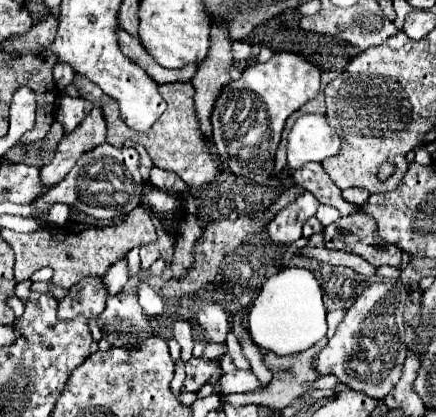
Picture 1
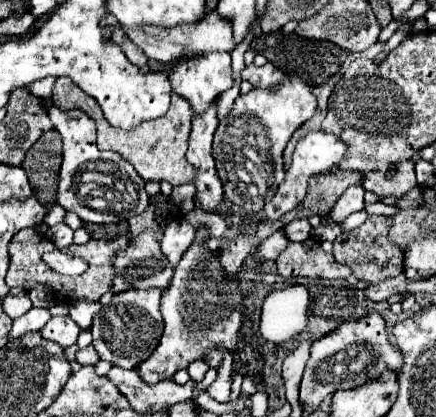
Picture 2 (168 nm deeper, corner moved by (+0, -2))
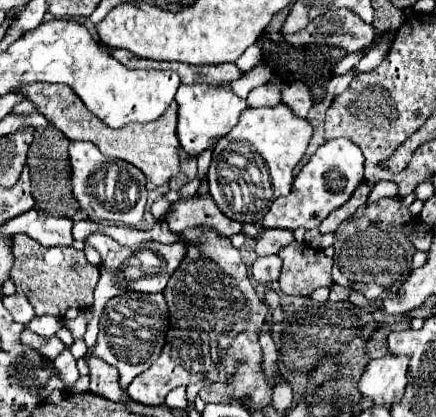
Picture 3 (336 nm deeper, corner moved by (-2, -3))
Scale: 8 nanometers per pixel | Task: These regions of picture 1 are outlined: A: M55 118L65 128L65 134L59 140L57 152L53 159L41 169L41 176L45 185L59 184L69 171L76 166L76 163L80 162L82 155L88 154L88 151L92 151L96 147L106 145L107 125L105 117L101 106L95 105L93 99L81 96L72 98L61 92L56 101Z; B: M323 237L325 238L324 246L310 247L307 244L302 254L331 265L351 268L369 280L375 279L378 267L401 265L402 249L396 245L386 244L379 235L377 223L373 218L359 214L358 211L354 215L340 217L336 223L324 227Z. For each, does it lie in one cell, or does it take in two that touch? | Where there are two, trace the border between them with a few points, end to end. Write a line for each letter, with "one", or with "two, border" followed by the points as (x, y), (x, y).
A: two, border (95, 105), (72, 130), (65, 134)
B: two, border (323, 246), (360, 254), (377, 268)

